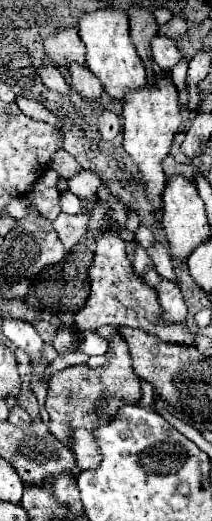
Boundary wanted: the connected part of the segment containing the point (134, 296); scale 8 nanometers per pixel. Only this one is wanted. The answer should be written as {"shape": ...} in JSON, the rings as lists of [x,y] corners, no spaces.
{"shape":[[[108,226],[102,234],[96,238],[96,252],[94,252],[94,264],[88,270],[90,272],[90,298],[86,306],[76,314],[76,328],[78,330],[98,330],[100,326],[112,324],[112,326],[130,326],[140,328],[144,332],[150,332],[164,342],[180,342],[180,344],[194,344],[194,336],[188,332],[184,324],[166,324],[160,318],[160,306],[154,296],[154,290],[146,286],[134,272],[132,264],[128,260],[128,254],[124,252],[124,242],[120,238],[118,226]]]}

